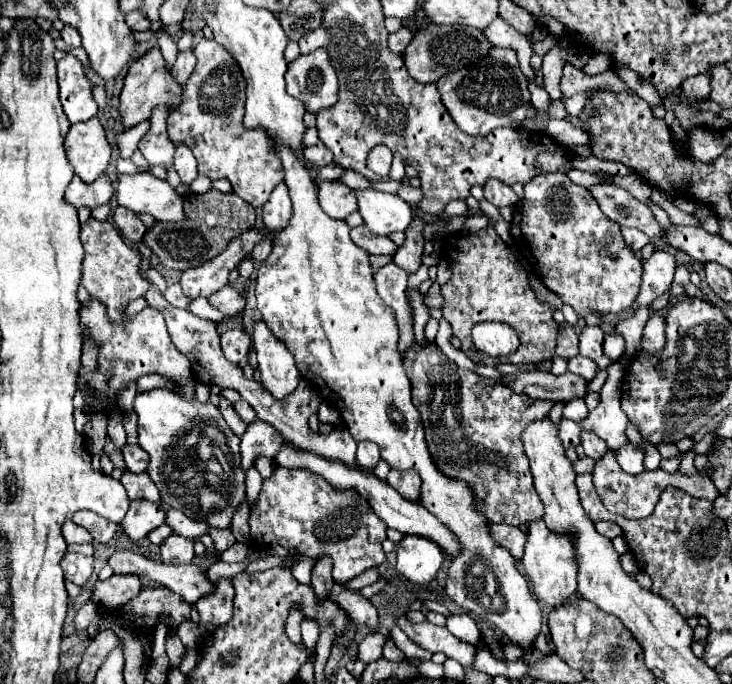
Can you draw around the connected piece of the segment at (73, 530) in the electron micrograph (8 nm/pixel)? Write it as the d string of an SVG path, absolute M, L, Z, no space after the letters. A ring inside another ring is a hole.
M68 520L62 526L62 536L64 536L66 544L92 544L94 542L94 538L90 536L90 532L84 530L82 526L74 524L72 520Z

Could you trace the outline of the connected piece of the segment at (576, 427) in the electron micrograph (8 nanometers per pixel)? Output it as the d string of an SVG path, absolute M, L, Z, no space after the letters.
M563 418L559 425L559 438L565 449L576 447L580 444L581 427L579 423Z

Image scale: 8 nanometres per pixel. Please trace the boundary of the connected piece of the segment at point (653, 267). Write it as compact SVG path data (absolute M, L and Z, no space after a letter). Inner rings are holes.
M658 250L652 254L652 258L648 258L644 262L644 276L642 276L642 290L638 294L638 300L636 304L628 310L628 312L622 312L620 314L620 320L626 320L634 314L634 310L638 306L648 306L652 300L656 300L658 296L662 296L670 284L672 284L672 276L674 276L674 268L676 268L676 262L674 262L674 256L670 256L668 252L664 250Z

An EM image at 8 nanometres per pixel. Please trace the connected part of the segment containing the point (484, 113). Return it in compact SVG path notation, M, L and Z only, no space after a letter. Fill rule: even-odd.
M492 48L472 70L458 70L442 76L438 82L438 92L450 116L458 128L470 136L486 136L494 128L516 126L520 128L524 118L532 114L528 78L518 66L516 52L510 48Z

